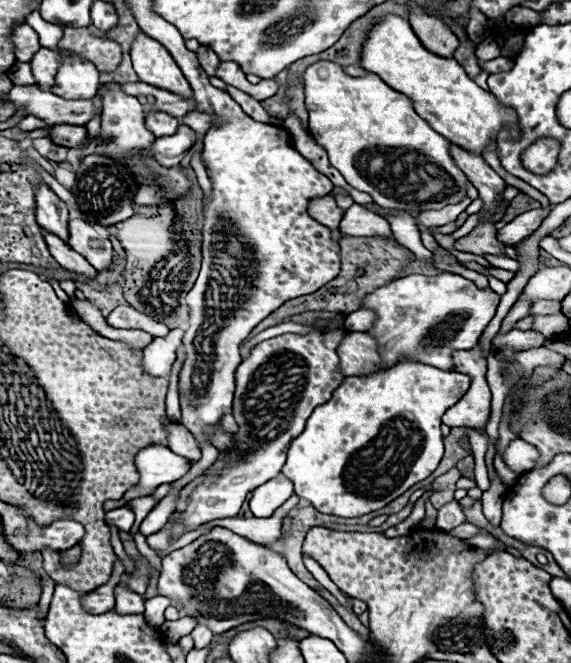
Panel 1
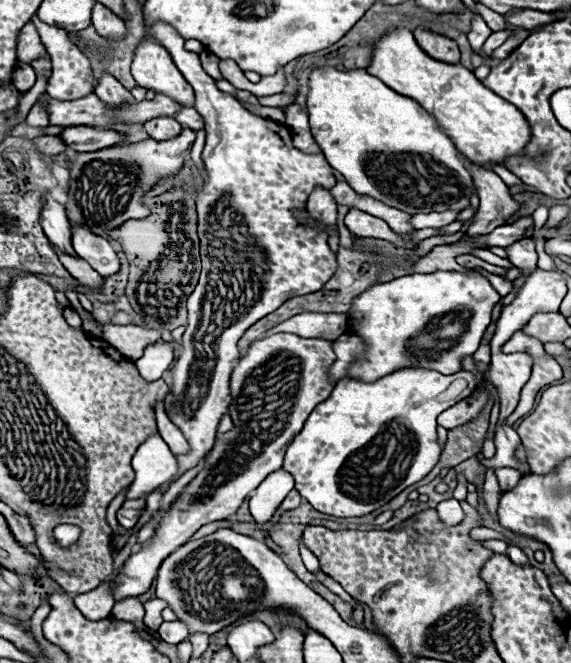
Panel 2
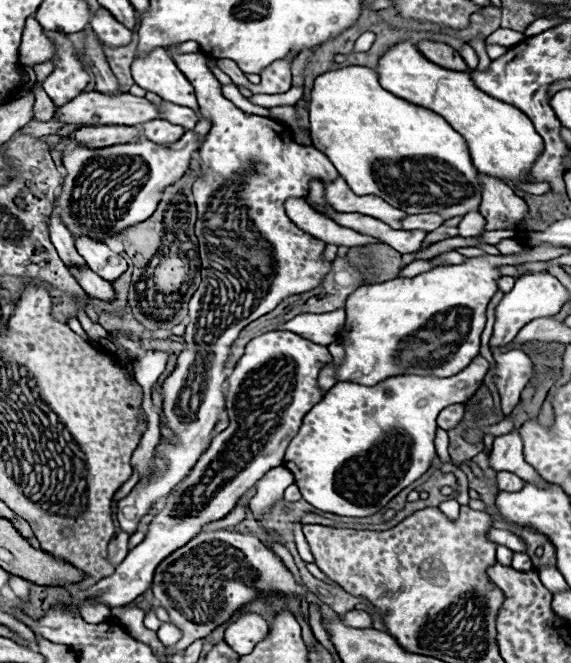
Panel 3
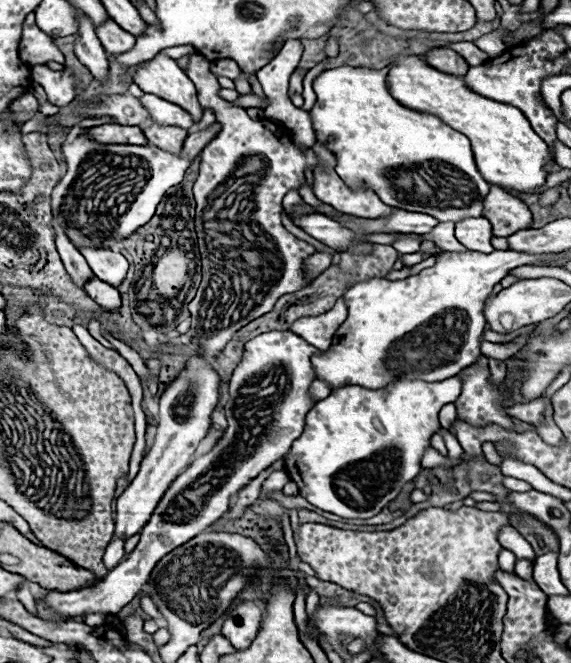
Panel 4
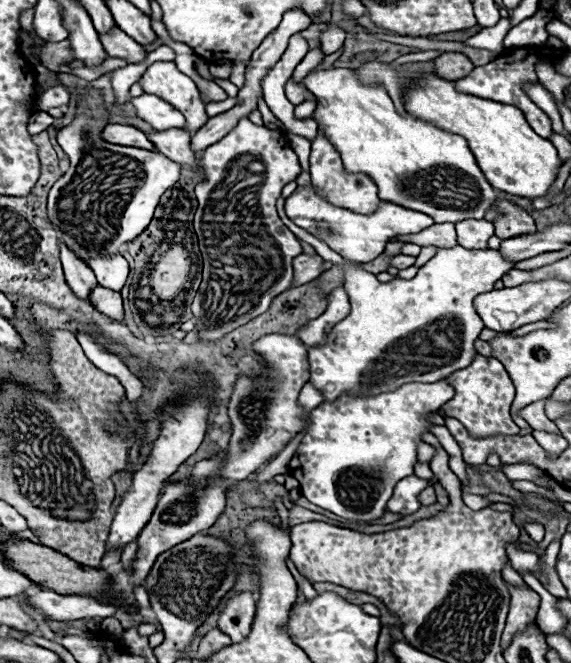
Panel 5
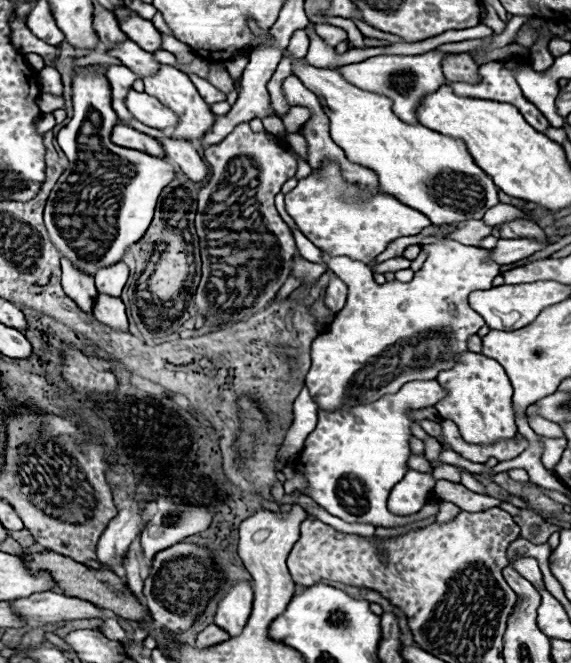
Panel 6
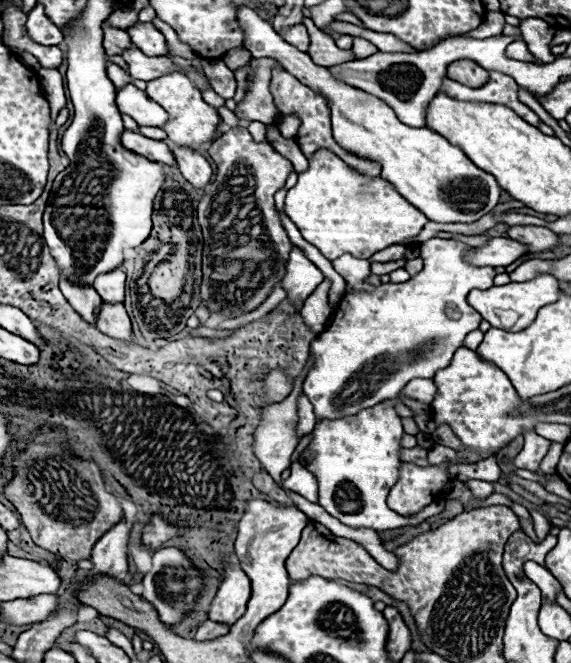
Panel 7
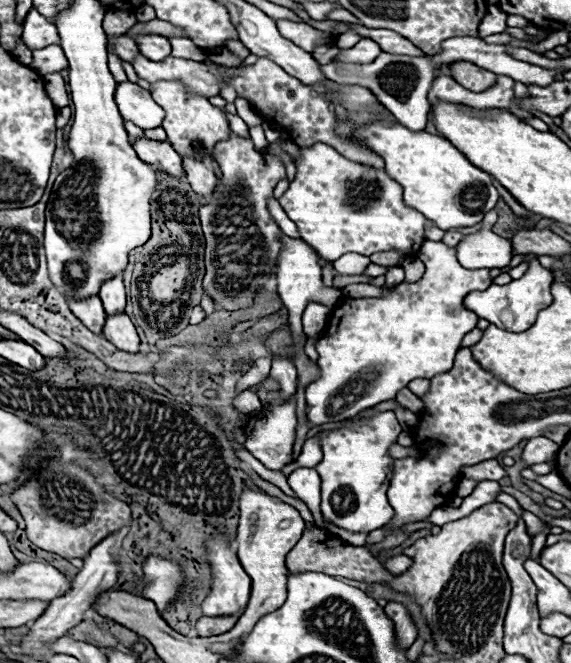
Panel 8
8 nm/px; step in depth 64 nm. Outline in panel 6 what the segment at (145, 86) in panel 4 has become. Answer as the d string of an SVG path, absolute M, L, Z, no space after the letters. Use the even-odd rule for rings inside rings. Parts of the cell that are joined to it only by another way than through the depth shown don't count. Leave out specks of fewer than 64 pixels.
M162 64L162 66L156 70L156 74L150 74L150 76L146 76L146 78L142 78L142 80L144 80L144 84L146 84L146 94L156 96L164 106L172 108L172 110L178 114L180 122L178 122L178 126L174 126L174 128L170 130L170 134L172 134L174 138L186 138L186 140L198 142L198 140L200 140L200 134L204 134L204 130L208 130L208 128L212 126L214 114L210 112L210 106L200 98L198 90L196 90L196 86L190 82L188 74L180 72L178 68L174 68L174 66L170 66L170 64Z

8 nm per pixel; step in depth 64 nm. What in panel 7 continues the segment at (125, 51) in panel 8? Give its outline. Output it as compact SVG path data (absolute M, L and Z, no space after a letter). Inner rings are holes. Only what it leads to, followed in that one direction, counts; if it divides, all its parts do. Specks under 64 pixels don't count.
M104 20L102 24L102 32L104 32L104 50L108 56L114 56L114 54L122 54L126 48L130 48L130 36L126 34L126 30L120 30L120 28L114 28L114 26L108 26L108 20Z

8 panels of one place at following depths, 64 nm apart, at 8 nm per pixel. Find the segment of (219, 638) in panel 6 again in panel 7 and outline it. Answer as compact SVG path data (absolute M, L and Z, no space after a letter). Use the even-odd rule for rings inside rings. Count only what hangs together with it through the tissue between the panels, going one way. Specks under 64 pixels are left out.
M206 620L198 626L198 632L196 632L196 640L198 642L206 642L206 640L212 640L212 638L220 638L220 634L228 634L228 626L226 624L220 624L220 622L212 622L212 620Z

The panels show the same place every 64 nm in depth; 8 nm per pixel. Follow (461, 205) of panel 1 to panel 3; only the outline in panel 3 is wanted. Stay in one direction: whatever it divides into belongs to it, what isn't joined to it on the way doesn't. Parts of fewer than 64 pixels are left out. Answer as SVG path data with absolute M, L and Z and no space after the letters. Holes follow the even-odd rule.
M410 214L402 220L402 230L426 230L432 232L440 228L446 222L446 218L440 218L440 214Z

